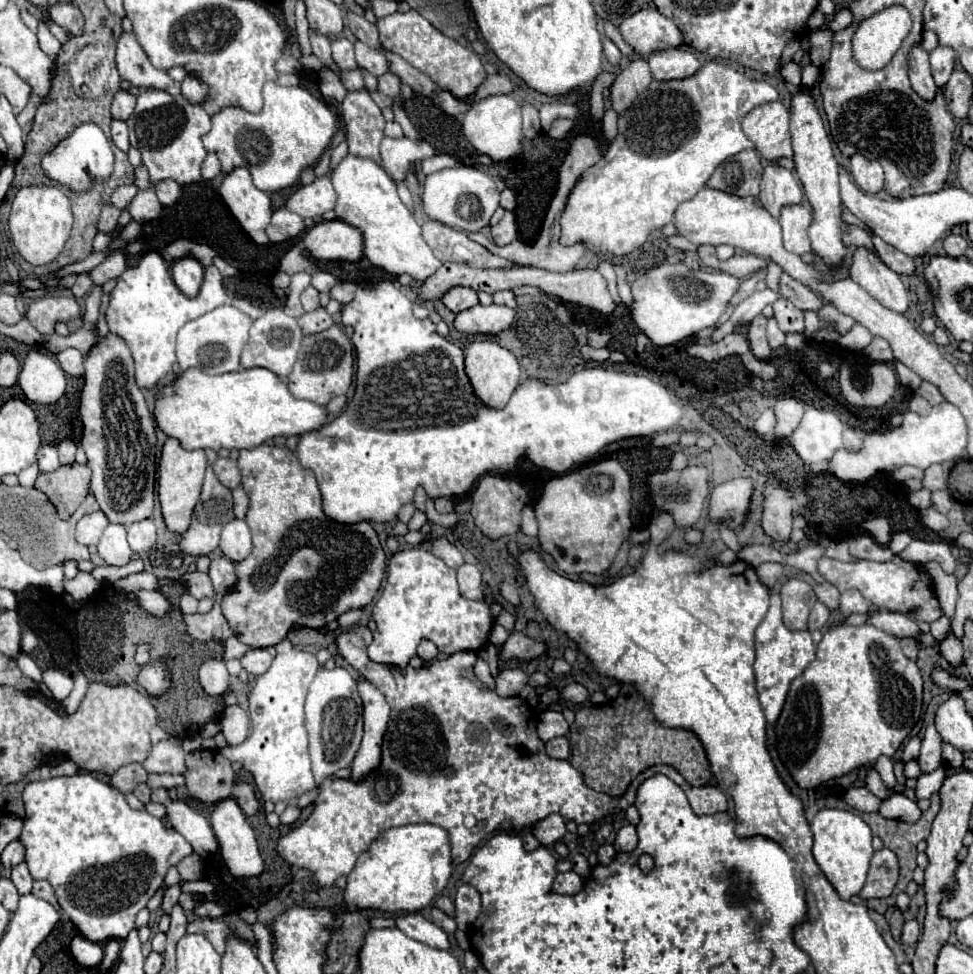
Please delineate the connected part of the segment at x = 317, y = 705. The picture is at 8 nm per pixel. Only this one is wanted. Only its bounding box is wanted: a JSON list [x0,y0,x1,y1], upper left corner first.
[299,668,363,808]

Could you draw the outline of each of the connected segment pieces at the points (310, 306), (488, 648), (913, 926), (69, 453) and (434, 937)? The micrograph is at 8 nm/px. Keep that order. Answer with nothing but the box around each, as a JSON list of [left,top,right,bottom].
[[301,286,319,310],[478,641,499,677],[901,920,921,944],[57,438,77,464],[397,914,451,950]]

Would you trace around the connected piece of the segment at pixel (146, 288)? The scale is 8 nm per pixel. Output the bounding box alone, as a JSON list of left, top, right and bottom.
[107,252,229,388]

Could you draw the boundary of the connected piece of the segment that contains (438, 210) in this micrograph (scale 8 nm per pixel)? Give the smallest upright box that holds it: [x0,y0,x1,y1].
[423,164,499,232]

